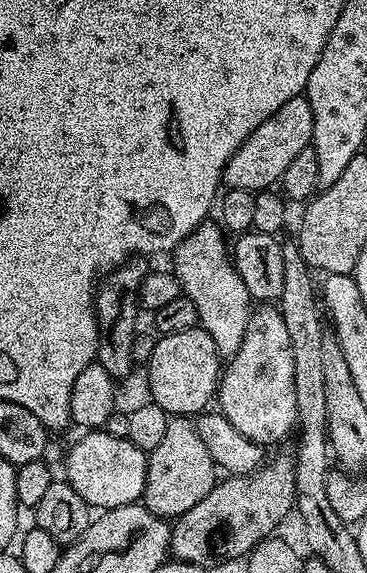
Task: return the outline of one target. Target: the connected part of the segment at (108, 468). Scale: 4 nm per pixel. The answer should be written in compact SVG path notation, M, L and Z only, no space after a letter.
M87 431L67 453L65 480L85 499L92 510L102 511L136 504L143 496L147 478L148 454L143 453L128 437L115 438L106 431Z

